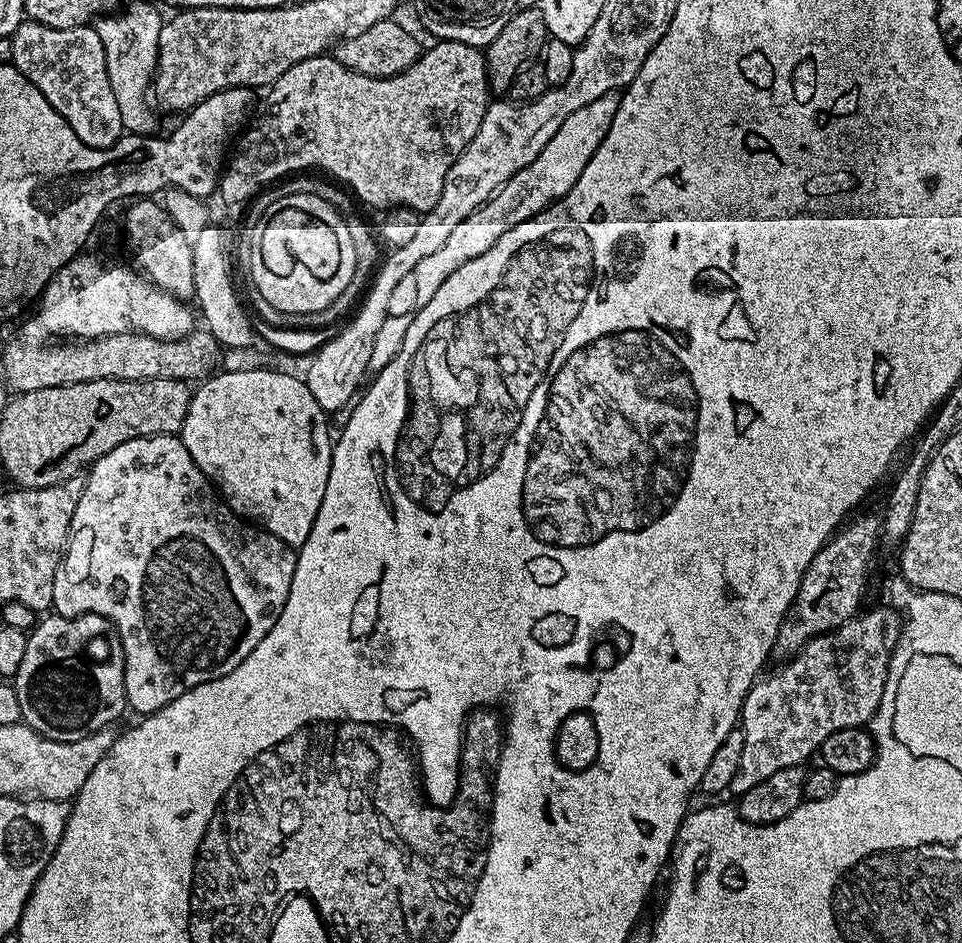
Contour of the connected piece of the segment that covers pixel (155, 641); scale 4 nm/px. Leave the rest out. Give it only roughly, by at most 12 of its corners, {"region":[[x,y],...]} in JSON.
{"region":[[176,434],[87,469],[52,608],[139,714],[270,634],[297,549]]}

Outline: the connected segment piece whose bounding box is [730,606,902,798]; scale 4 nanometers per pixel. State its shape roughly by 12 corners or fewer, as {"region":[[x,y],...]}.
{"region":[[892,606],[816,636],[752,685],[739,798],[862,728],[886,690]]}

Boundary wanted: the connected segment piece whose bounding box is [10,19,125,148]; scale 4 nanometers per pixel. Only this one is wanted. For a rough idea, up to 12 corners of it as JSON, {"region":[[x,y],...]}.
{"region":[[25,19],[12,63],[91,148],[125,131],[95,27]]}

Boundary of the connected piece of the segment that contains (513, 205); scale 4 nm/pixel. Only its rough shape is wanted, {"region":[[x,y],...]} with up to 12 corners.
{"region":[[621,93],[574,110],[446,246],[416,267],[418,302],[578,182]]}

